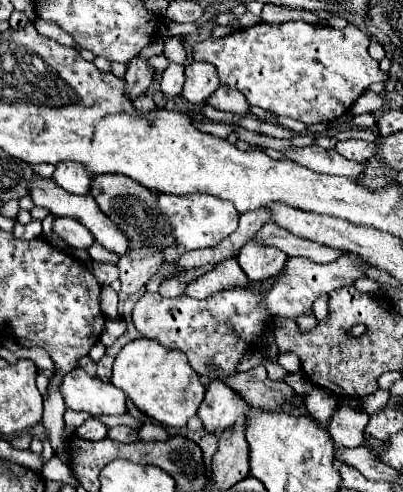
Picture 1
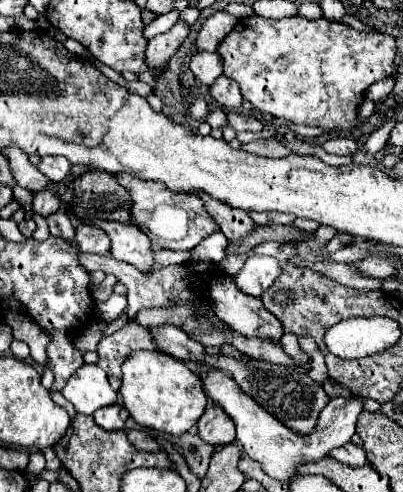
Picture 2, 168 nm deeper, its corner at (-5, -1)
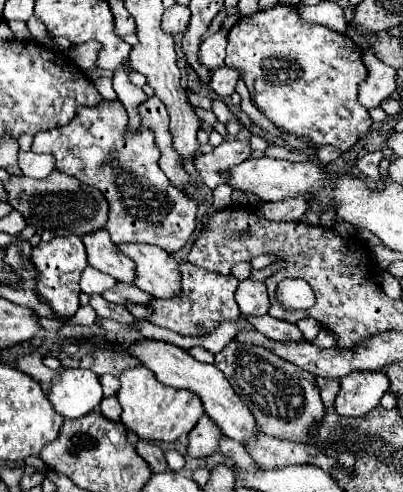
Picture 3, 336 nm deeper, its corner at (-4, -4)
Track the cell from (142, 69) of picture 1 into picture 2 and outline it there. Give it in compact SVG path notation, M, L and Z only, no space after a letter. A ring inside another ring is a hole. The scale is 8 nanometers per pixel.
M178 21L170 31L156 35L154 39L148 41L146 47L146 67L152 75L156 75L176 53L176 49L182 45L182 41L188 37L188 25Z

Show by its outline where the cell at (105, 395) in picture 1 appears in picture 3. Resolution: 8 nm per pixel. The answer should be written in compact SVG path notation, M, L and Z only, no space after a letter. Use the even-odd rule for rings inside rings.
M67 368L51 380L47 400L63 418L79 418L99 406L103 390L93 370Z

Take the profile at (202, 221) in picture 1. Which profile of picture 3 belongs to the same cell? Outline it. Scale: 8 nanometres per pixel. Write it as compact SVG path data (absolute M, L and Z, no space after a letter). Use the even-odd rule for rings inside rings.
M101 100L97 108L79 108L69 124L35 134L31 152L51 154L55 158L55 170L83 180L83 184L97 188L105 196L105 200L109 202L109 218L105 228L115 244L153 244L173 254L181 250L191 238L195 230L197 204L187 198L187 194L183 194L179 188L175 188L159 168L161 152L155 142L155 132L145 126L141 126L137 132L129 130L129 118L119 100Z

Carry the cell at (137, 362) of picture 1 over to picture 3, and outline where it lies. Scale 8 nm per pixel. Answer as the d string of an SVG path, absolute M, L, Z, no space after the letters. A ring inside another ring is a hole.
M135 366L121 374L121 388L117 392L119 404L123 406L121 422L127 430L135 432L143 440L175 442L179 436L193 430L193 426L203 416L203 406L199 396L195 396L193 392L167 388L165 384L159 384L153 376L155 374L145 366Z

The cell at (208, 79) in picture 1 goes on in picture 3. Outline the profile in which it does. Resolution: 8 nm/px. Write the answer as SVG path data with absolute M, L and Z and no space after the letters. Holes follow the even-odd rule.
M219 30L211 36L207 36L201 42L201 52L199 52L201 64L205 64L209 70L223 66L225 64L223 62L225 60L225 46L227 46L227 32L225 30Z

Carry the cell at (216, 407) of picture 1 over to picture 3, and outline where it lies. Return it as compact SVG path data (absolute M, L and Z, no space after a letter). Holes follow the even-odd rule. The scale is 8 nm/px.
M205 414L197 422L197 426L189 432L187 454L191 458L207 458L215 450L219 450L219 438L221 438L219 428L215 428L215 422Z

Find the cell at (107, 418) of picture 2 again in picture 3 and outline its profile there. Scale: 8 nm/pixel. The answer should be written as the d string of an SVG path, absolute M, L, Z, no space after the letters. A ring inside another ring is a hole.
M109 396L109 398L101 400L99 412L101 412L105 418L109 418L109 420L119 420L121 408L119 408L119 402L117 402L117 396Z

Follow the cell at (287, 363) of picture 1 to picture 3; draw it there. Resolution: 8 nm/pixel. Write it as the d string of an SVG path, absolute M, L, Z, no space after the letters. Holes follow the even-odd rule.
M301 318L301 320L297 320L297 326L303 332L303 336L307 336L307 340L313 340L321 330L321 326L313 318Z

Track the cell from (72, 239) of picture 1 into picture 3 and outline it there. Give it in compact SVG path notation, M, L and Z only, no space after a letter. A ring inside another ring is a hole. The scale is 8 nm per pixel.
M105 230L91 232L83 236L89 264L105 274L111 274L119 282L133 284L135 282L135 262L127 258L119 248L113 248L113 242Z

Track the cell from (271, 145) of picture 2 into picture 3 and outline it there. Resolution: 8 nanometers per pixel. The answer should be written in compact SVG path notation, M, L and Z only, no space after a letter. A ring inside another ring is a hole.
M221 142L219 146L215 146L209 154L201 154L195 158L195 170L201 176L203 184L209 186L211 190L217 188L219 184L227 184L231 176L231 168L241 164L243 160L247 160L251 154L249 142Z

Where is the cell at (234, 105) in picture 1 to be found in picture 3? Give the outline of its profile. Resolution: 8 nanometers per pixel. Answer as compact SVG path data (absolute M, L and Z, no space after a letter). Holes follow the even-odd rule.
M221 66L221 68L215 68L213 70L213 76L211 76L211 90L227 100L233 92L235 92L235 84L239 80L239 72L235 68L229 68L229 66Z

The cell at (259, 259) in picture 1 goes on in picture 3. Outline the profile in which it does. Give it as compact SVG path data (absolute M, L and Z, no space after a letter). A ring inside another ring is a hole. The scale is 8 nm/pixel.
M243 280L235 292L235 300L243 316L265 316L271 308L269 294L263 282Z

